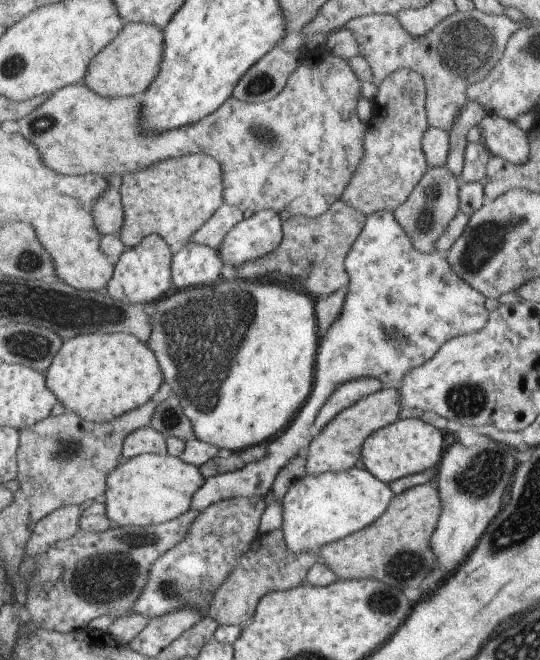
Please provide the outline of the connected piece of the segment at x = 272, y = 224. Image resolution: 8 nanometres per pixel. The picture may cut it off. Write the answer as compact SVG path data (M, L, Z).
M263 210L253 214L251 218L245 218L243 222L239 222L225 238L223 246L219 248L219 254L225 262L225 278L227 276L235 276L235 270L239 272L239 268L243 268L245 264L257 262L259 258L267 258L269 254L273 254L275 250L281 248L281 244L285 242L285 220L281 220L279 212L275 210Z

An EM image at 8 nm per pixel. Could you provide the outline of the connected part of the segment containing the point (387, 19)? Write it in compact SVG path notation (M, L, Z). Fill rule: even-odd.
M459 14L449 18L449 24L439 24L429 36L423 38L413 38L401 24L401 20L397 20L397 16L363 16L359 20L353 20L351 24L347 24L347 28L355 34L355 38L359 40L359 48L361 48L361 56L365 56L365 60L369 60L371 68L373 68L373 84L381 86L387 78L391 78L395 72L399 70L417 70L425 76L427 84L429 84L429 102L427 102L427 110L429 110L429 120L431 120L431 128L441 128L441 130L451 130L457 116L461 114L461 106L463 106L463 86L465 86L465 78L463 72L459 74L457 70L451 70L441 52L439 52L439 44L443 40L443 34L447 30L447 26L455 26L459 22Z

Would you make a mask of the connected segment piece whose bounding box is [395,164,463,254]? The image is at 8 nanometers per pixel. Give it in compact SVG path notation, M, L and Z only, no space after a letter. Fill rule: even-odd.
M447 164L443 168L429 168L423 176L421 184L415 188L411 198L397 208L395 216L411 236L415 250L423 254L435 254L439 246L439 238L445 234L449 224L459 216L461 212L461 188L463 182L459 174L455 174Z

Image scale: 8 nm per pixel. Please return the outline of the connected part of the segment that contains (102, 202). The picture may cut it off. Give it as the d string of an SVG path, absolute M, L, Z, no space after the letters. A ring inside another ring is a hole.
M109 186L105 194L95 202L93 216L95 216L95 226L103 236L119 234L125 224L125 206L121 190Z

